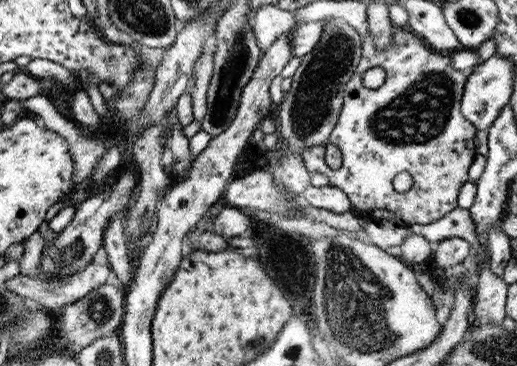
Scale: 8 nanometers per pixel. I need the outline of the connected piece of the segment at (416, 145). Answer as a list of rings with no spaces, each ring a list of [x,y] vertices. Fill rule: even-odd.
[[[398,29],[398,31],[392,34],[391,45],[387,49],[384,49],[383,51],[375,51],[372,46],[370,31],[366,31],[364,43],[361,46],[361,57],[358,66],[355,68],[353,75],[349,78],[349,81],[343,88],[343,103],[341,111],[339,112],[337,123],[334,125],[334,128],[331,129],[330,135],[326,141],[330,143],[330,145],[334,145],[334,147],[338,148],[340,155],[342,155],[342,164],[337,169],[330,169],[330,167],[326,165],[324,162],[326,143],[304,147],[304,151],[302,151],[302,162],[304,162],[304,168],[306,168],[306,172],[309,173],[309,176],[311,177],[311,175],[315,175],[315,173],[326,175],[326,178],[329,180],[329,185],[338,187],[338,189],[348,197],[352,210],[363,216],[366,220],[386,221],[387,223],[401,225],[411,223],[425,224],[440,219],[442,215],[452,211],[457,206],[456,197],[458,191],[467,181],[468,168],[473,162],[476,154],[474,133],[476,133],[477,129],[466,121],[466,119],[459,113],[459,104],[466,77],[464,77],[459,71],[456,71],[454,67],[451,67],[450,61],[450,54],[433,52],[429,48],[426,48],[425,45],[417,39],[416,35],[412,35],[410,31],[403,31],[401,29]],[[374,67],[382,68],[386,73],[386,79],[378,89],[368,89],[368,87],[362,85],[363,82],[361,80],[364,72],[367,69],[372,69]],[[400,171],[406,171],[406,173],[409,173],[412,178],[412,186],[408,191],[404,191],[404,193],[396,193],[391,185],[392,178],[397,173],[400,173]]]

